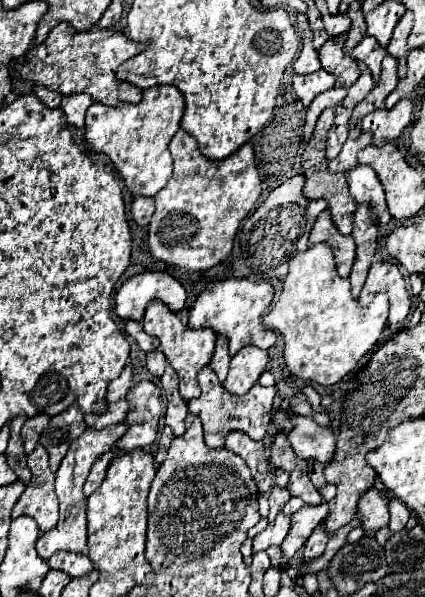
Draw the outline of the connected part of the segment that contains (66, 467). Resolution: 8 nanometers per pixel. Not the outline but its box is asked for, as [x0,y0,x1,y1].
[37,423,127,561]

